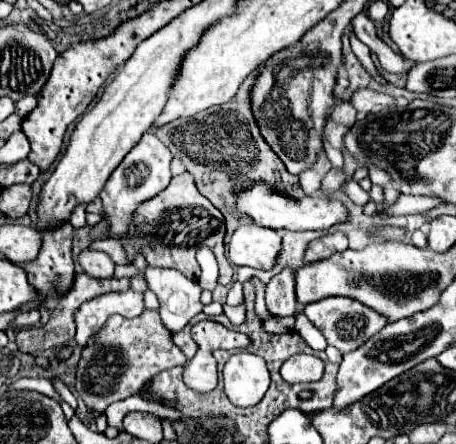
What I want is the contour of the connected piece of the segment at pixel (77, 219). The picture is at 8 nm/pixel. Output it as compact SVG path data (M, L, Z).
M78 205L74 209L74 213L70 215L70 223L74 225L74 229L80 229L86 225L86 205Z

